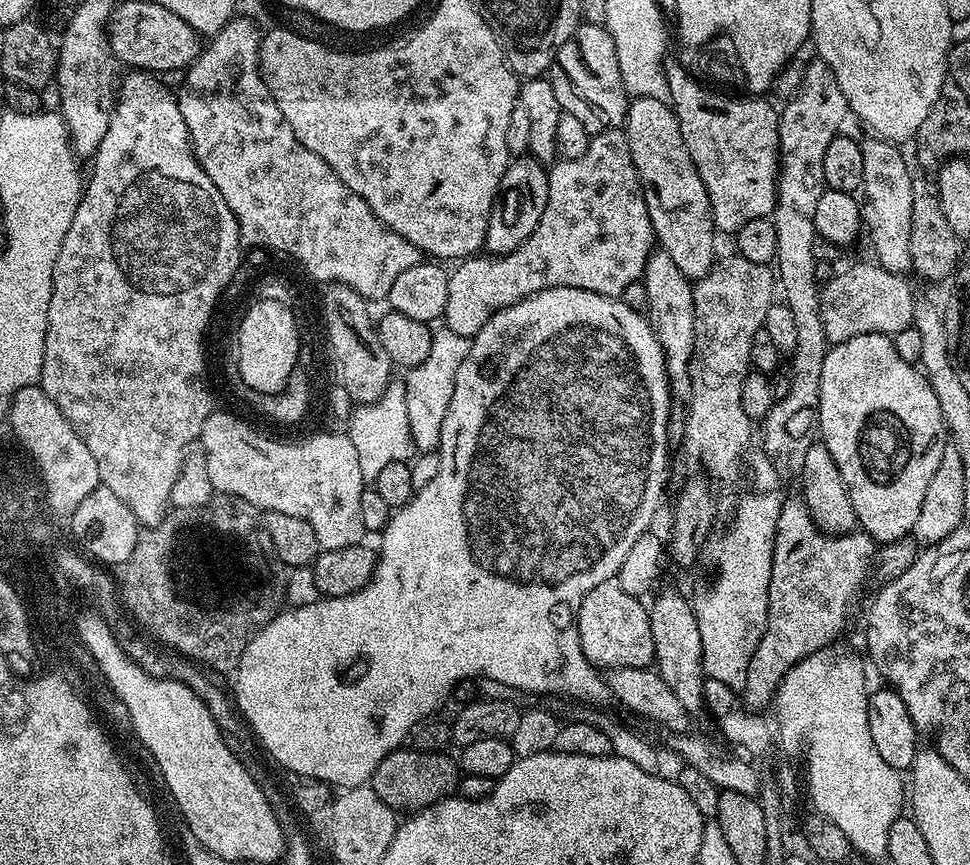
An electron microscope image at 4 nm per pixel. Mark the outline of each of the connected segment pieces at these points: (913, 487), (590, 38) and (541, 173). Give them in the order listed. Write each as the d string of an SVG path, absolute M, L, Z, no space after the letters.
M875 332L874 334L858 334L858 338L850 338L841 344L833 344L824 354L822 362L822 386L820 387L820 415L818 417L818 436L831 458L838 466L842 476L842 482L848 491L850 502L853 504L853 512L856 515L859 527L867 532L877 542L890 540L903 540L911 533L914 522L918 522L918 510L922 506L922 498L926 494L926 485L934 470L938 470L938 462L942 462L942 454L946 443L946 429L942 410L938 410L938 398L934 398L934 390L928 384L923 371L917 365L902 362L898 358L898 350L894 350L892 336Z
M581 23L576 33L562 42L556 62L550 69L550 79L561 109L574 114L588 133L616 130L623 125L630 97L622 82L622 70L618 70L614 38L610 38L603 24Z
M531 154L509 159L506 174L502 174L500 193L490 214L490 222L486 230L484 248L492 256L505 256L513 252L530 234L534 234L534 226L538 226L538 218L542 218L542 210L546 210L548 197L548 168L535 160Z

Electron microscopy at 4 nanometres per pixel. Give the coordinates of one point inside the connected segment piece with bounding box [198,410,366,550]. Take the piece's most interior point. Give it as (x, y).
(318, 480)

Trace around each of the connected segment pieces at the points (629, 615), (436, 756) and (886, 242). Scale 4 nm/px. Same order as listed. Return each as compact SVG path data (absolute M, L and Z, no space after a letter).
M613 578L594 586L576 615L578 638L582 642L582 654L586 654L592 667L609 670L622 667L648 668L656 659L654 638L650 634L649 609L638 596L626 594Z
M401 746L378 762L370 787L396 813L415 814L440 800L449 799L457 791L461 775L457 761L444 752L417 752L411 746Z
M879 138L865 139L860 145L862 150L862 220L866 225L866 236L872 239L876 251L875 263L887 272L908 274L912 272L910 258L910 210L914 210L914 197L917 189L912 189L912 176L908 164L891 140Z

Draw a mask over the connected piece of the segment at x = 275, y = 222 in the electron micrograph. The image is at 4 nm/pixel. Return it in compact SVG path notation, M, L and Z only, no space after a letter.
M233 15L183 73L184 85L178 88L178 99L196 161L210 174L210 182L218 186L218 194L226 198L226 206L230 206L238 222L241 245L285 252L318 280L316 282L345 284L365 301L383 301L394 281L405 270L410 270L410 266L421 263L422 254L406 242L402 234L394 234L394 230L387 228L318 154L306 150L306 146L294 138L290 122L282 118L282 110L278 110L278 102L274 102L274 94L270 94L260 73L262 28L256 23L251 16Z

